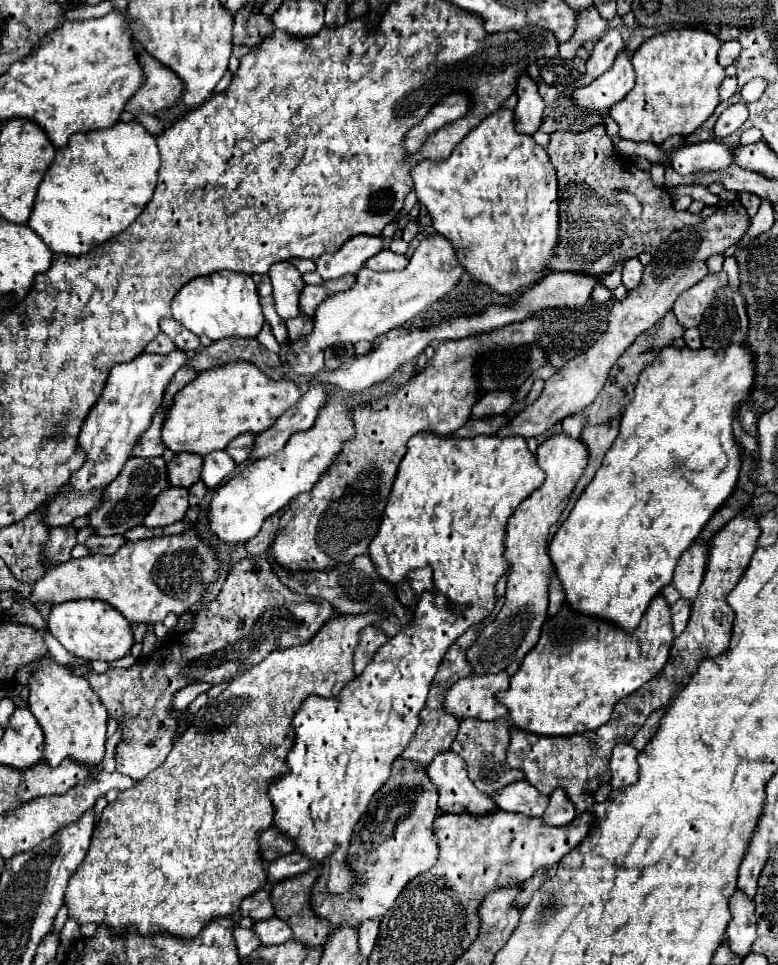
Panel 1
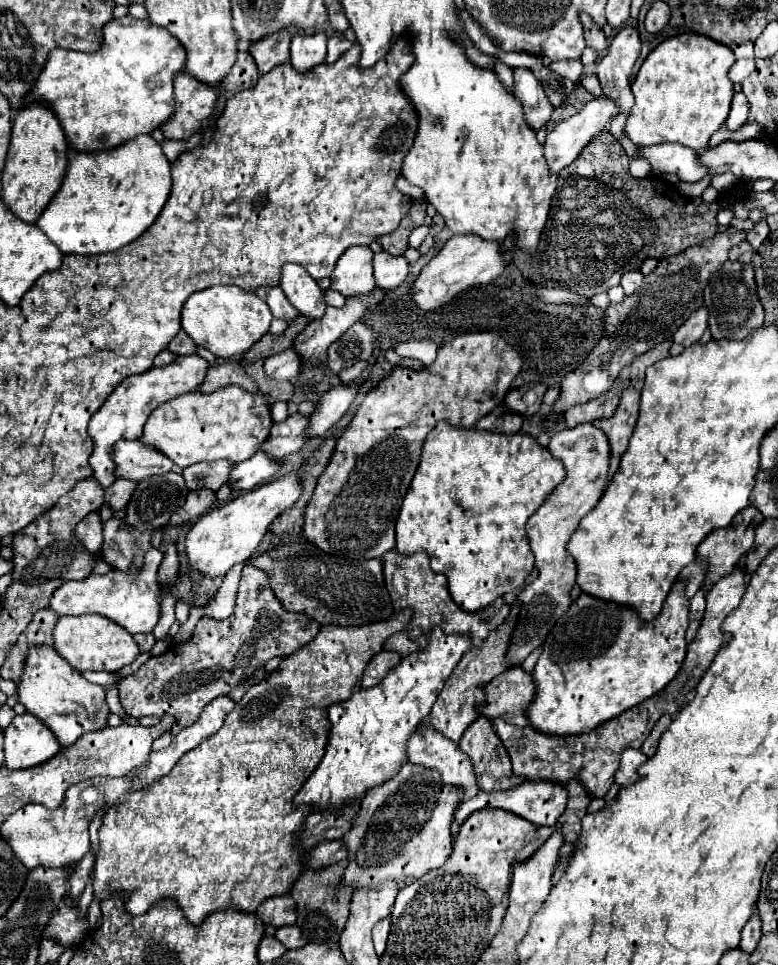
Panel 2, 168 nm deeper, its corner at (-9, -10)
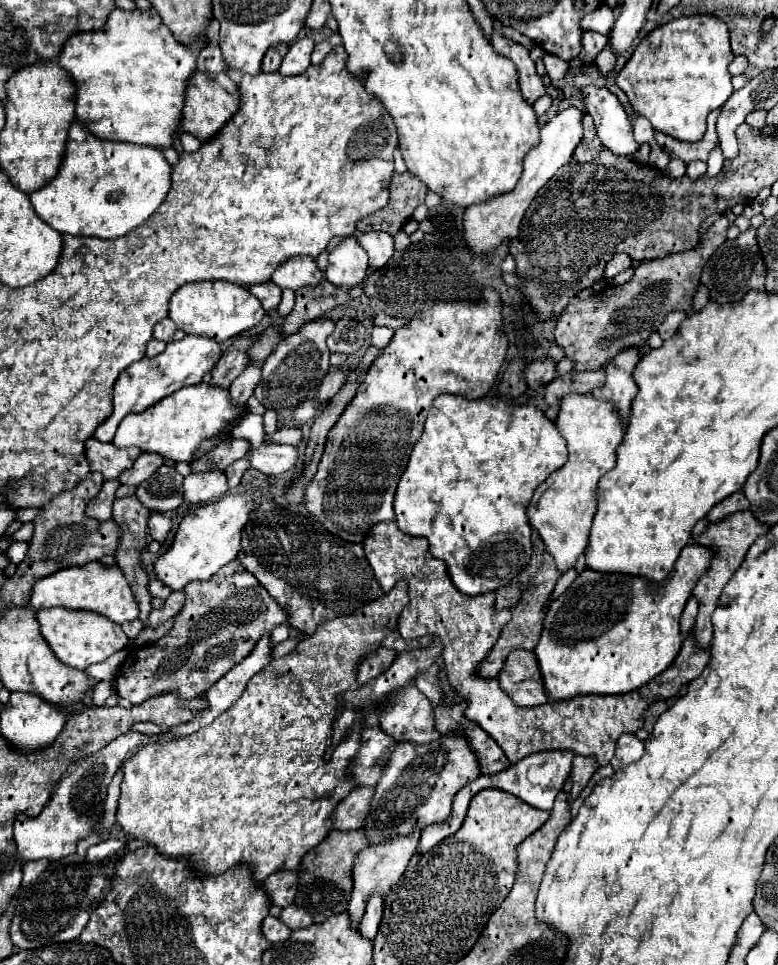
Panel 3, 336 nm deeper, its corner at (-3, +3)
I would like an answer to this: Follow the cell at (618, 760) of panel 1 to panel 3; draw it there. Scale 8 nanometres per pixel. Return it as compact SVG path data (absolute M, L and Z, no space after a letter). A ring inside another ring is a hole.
M622 734L618 738L618 746L616 746L616 754L612 760L612 768L618 770L620 766L626 766L634 760L638 760L644 754L644 744L642 740L638 740L634 734Z

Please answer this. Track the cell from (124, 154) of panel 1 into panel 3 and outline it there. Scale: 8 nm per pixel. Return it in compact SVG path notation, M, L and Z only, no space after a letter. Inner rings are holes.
M74 122L56 178L34 192L30 202L36 214L60 234L118 238L144 224L158 210L170 190L170 174L172 166L160 148L98 140Z

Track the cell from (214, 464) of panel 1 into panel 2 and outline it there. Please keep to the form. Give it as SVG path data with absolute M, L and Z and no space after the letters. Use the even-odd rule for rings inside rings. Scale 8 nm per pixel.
M256 451L254 457L234 465L230 473L230 485L236 491L250 491L262 483L268 483L280 469L280 461L274 461L270 455Z

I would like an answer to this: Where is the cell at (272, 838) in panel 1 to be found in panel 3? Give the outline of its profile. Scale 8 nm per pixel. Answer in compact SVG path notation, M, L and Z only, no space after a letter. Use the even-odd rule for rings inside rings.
M370 726L360 732L360 750L348 764L348 772L354 776L356 788L374 788L374 784L378 784L382 760L390 756L394 746L396 740L390 740L390 736L386 736L380 726Z

